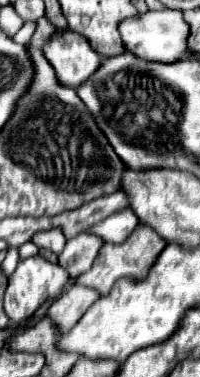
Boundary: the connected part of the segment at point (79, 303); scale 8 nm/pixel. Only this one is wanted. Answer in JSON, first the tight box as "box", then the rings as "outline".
{"box":[48,285,98,333],"outline":[[[72,285],[66,293],[62,293],[48,309],[48,317],[52,319],[52,325],[58,329],[58,333],[70,331],[78,319],[86,313],[86,309],[98,299],[98,291],[82,285]]]}

